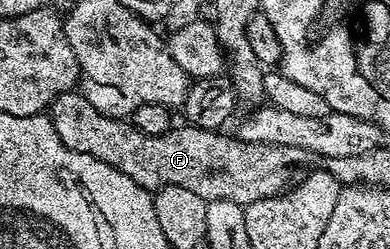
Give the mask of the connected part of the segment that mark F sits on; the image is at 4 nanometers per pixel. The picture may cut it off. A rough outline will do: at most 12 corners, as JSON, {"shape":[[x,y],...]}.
{"shape":[[77,89],[51,118],[67,149],[150,193],[246,208],[306,170],[291,145],[188,125],[148,135]]}

